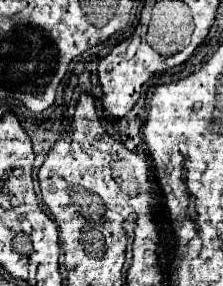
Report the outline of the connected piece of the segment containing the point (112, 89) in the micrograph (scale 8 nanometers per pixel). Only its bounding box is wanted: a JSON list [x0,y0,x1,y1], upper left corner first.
[99,25,189,119]

